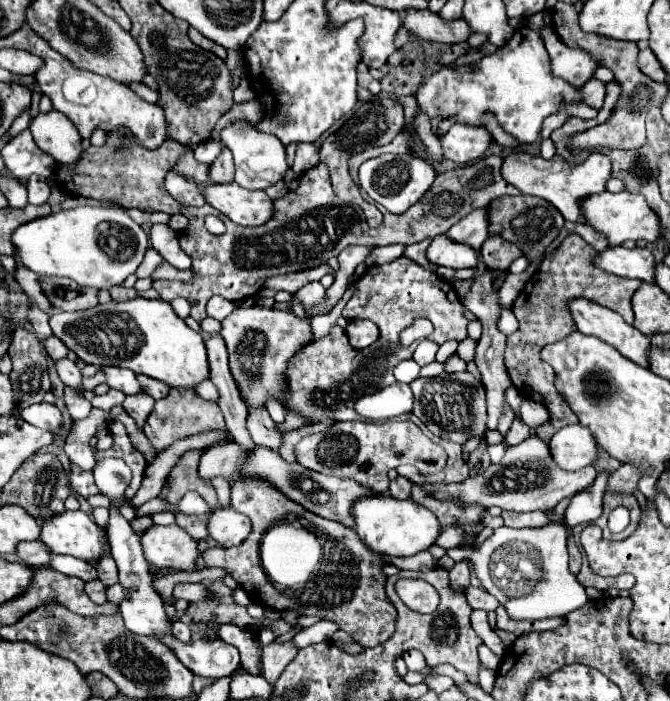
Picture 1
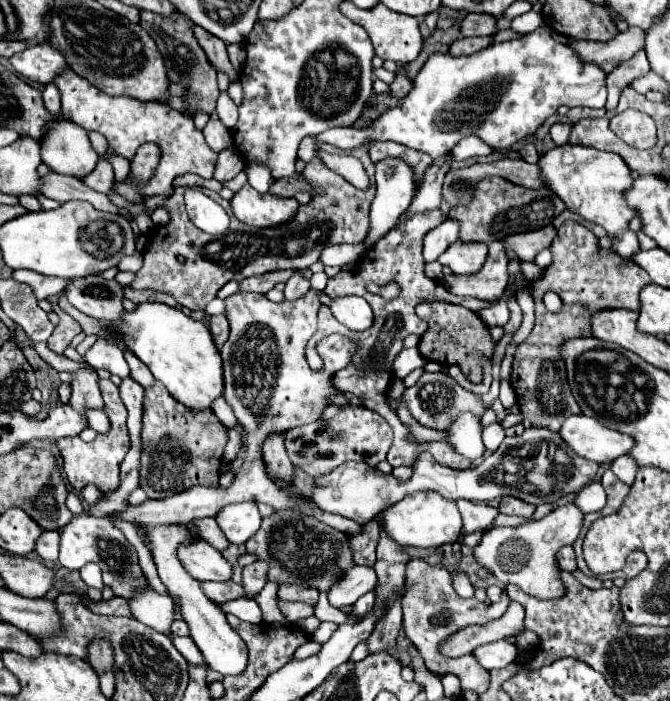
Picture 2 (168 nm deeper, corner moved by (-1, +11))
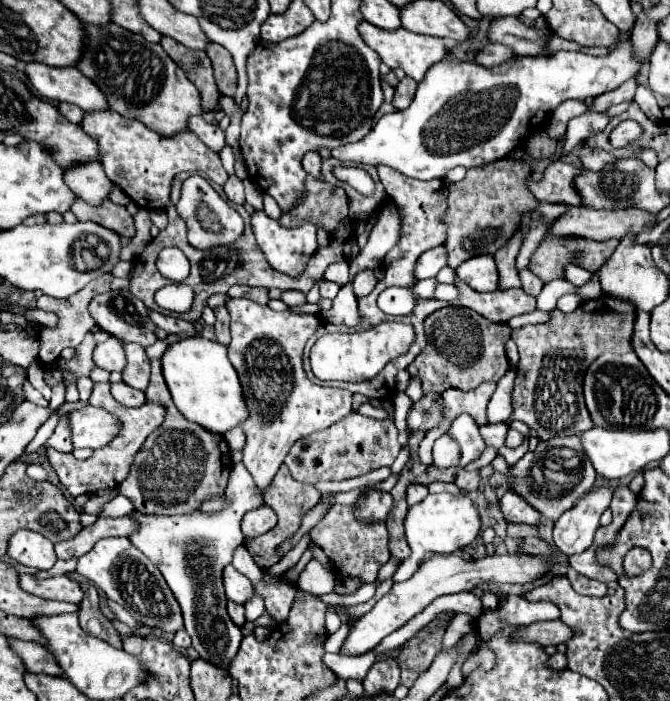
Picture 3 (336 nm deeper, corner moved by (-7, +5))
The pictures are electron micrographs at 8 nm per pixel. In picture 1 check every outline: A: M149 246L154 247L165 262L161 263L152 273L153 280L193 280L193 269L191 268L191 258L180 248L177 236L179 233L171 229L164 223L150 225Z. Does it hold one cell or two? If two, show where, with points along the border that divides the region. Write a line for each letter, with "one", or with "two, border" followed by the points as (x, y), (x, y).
A: two, border (165, 262), (169, 262), (181, 269), (190, 268)

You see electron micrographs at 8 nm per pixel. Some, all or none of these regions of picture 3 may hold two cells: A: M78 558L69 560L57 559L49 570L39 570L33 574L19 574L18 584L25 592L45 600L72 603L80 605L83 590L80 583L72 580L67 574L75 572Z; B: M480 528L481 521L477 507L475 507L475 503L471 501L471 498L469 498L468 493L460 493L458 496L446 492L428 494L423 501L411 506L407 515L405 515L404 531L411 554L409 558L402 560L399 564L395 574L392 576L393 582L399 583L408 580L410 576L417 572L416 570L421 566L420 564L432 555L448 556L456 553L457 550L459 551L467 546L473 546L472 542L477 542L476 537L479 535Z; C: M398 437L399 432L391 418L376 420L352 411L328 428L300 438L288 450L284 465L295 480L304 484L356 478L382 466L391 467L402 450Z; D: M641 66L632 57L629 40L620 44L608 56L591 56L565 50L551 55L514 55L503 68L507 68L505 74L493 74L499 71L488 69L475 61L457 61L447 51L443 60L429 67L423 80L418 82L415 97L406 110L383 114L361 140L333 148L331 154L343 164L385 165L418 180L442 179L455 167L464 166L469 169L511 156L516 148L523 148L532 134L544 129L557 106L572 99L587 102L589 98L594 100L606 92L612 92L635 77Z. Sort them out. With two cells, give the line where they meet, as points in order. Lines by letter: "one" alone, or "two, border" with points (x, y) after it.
A: two, border (32, 575), (40, 579), (56, 574), (66, 575)
B: one
C: one
D: one

